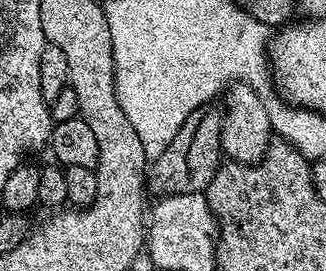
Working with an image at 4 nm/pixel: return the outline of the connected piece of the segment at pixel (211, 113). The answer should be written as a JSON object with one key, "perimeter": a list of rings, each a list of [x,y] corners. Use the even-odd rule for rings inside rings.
{"perimeter":[[[213,104],[202,105],[196,111],[192,111],[162,155],[149,164],[146,186],[151,196],[190,194],[206,189],[222,163],[222,113],[215,107]]]}

